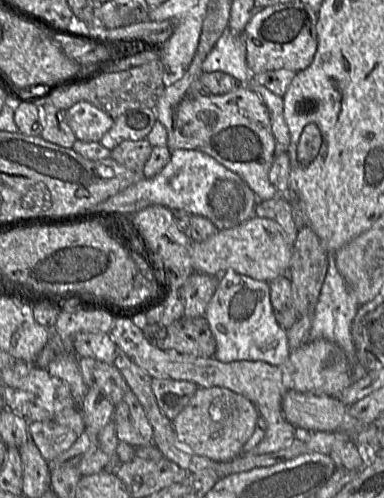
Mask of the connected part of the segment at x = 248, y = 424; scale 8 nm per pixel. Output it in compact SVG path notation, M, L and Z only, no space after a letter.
M223 387L198 388L187 406L172 421L179 443L198 456L216 462L233 460L242 453L242 447L250 439L257 426L259 413L246 397Z

